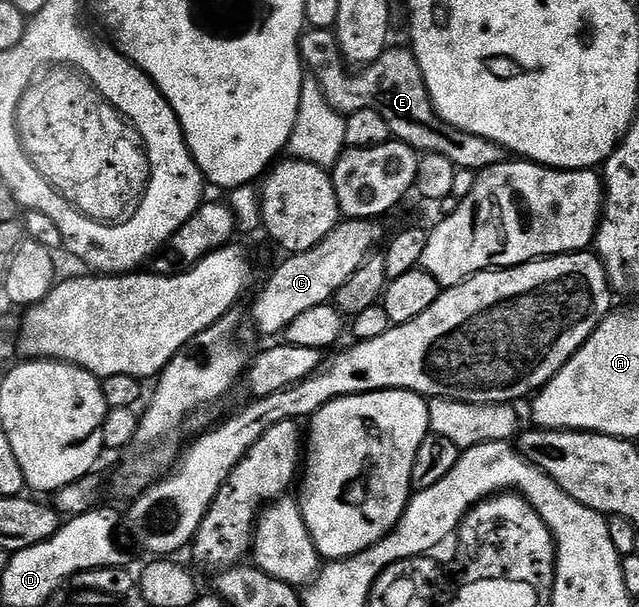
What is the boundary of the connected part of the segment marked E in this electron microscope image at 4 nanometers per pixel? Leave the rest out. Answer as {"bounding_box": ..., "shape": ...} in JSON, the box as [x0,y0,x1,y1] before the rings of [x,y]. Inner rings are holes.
{"bounding_box":[300,29,505,171],"shape":[[[305,29],[300,36],[300,60],[304,69],[322,88],[330,108],[345,116],[363,110],[373,110],[386,120],[392,138],[404,142],[417,152],[437,154],[450,160],[461,170],[482,171],[494,164],[505,161],[503,146],[494,144],[482,136],[462,132],[446,124],[436,115],[424,78],[420,75],[418,60],[411,49],[385,50],[378,60],[369,66],[357,69],[356,74],[347,74],[346,63],[340,56],[340,46],[332,30]]]}

